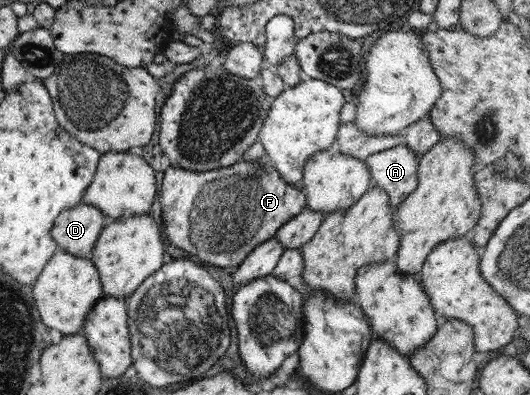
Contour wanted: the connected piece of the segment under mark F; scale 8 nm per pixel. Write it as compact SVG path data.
M242 160L204 172L166 168L158 188L164 236L170 244L220 268L238 266L255 246L274 237L278 228L306 208L303 190L283 181L270 160L258 168Z

